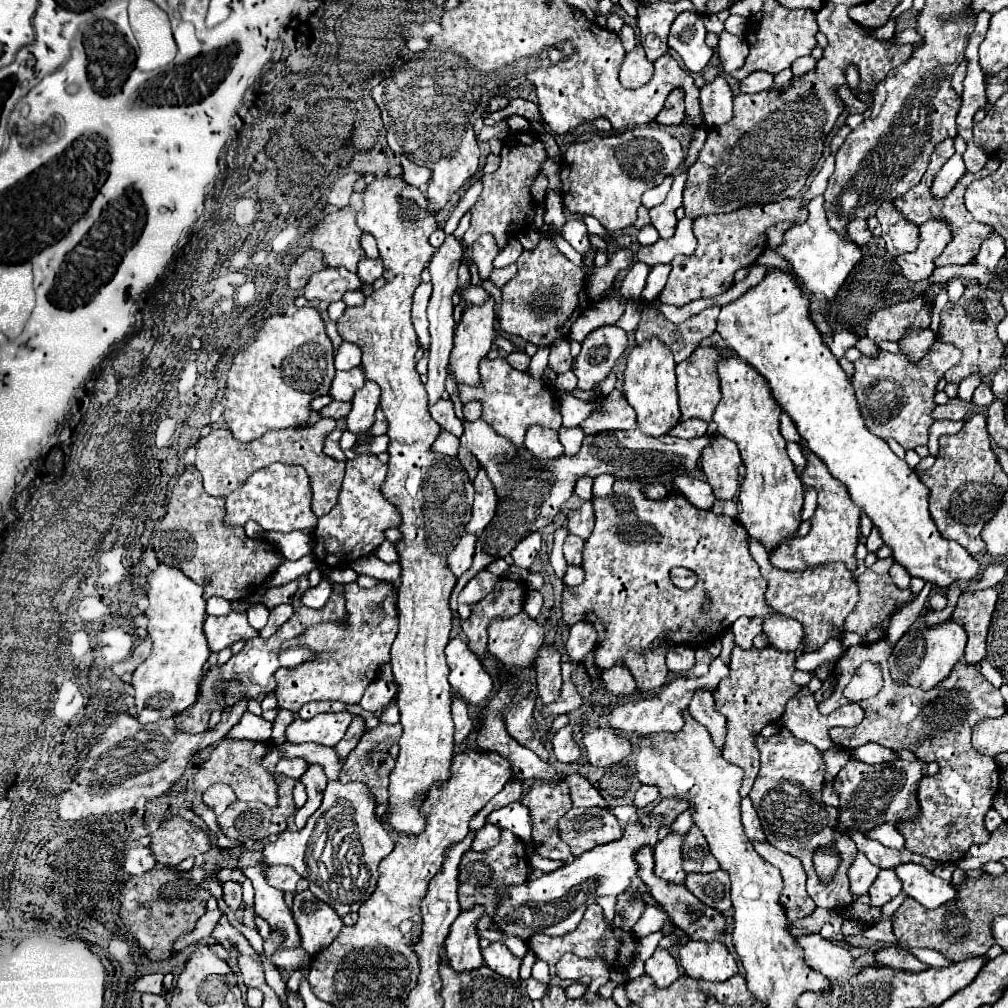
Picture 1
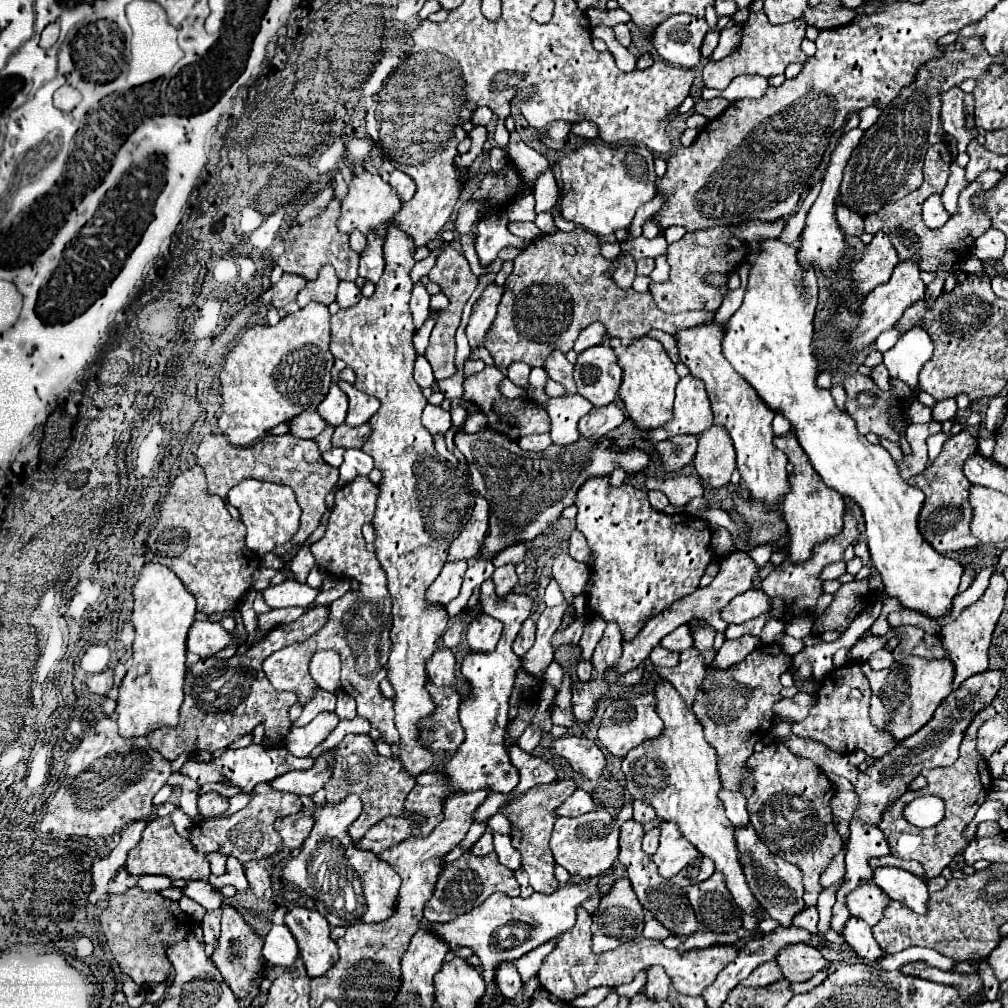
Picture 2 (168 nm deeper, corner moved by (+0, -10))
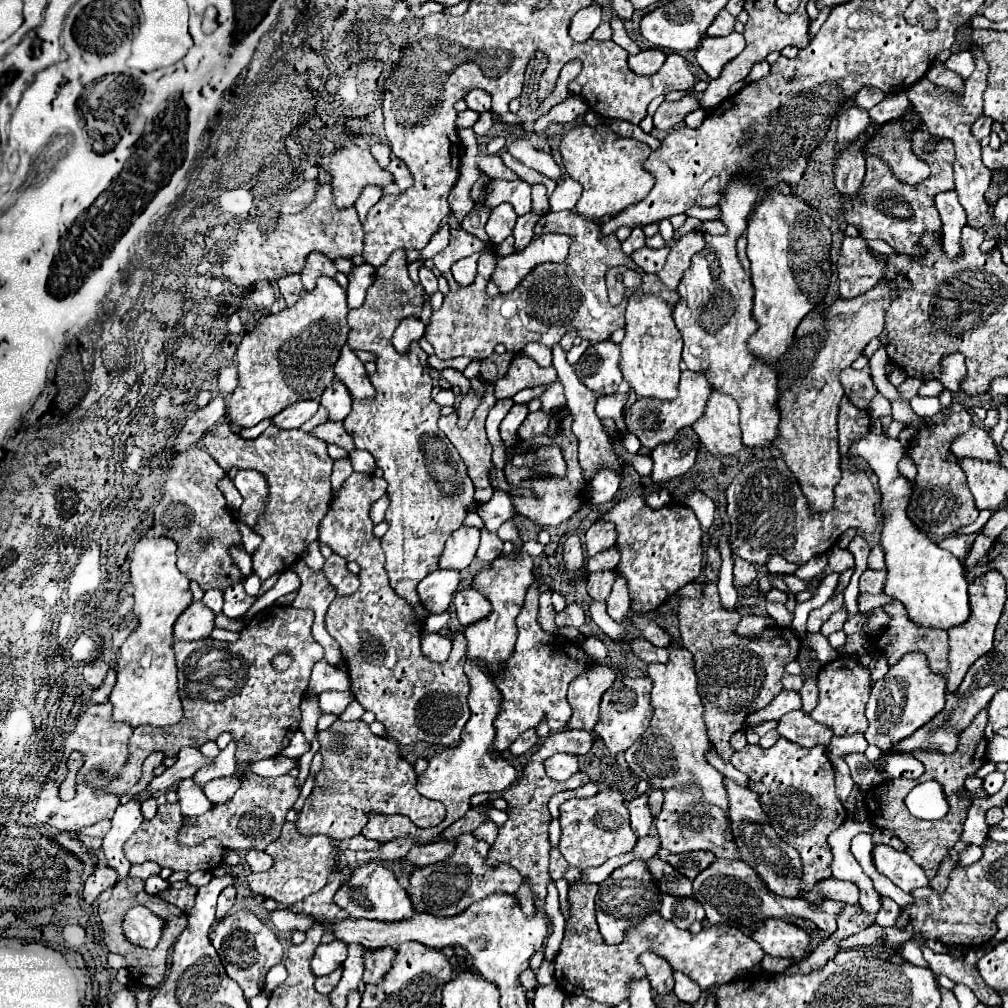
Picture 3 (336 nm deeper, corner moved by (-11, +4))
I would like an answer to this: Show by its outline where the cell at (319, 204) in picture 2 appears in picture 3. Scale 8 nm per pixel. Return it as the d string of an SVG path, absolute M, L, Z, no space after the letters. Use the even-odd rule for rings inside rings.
M307 180L307 182L303 182L299 188L291 190L291 192L287 194L287 198L285 198L279 214L297 214L297 212L301 212L301 210L307 206L307 202L313 200L317 186L319 186L319 184L317 184L315 180Z

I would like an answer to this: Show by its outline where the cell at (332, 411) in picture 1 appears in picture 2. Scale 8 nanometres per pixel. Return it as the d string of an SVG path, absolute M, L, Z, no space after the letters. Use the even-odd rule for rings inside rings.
M302 412L292 420L292 428L290 434L298 436L298 438L316 438L328 424L322 422L320 414L316 412Z

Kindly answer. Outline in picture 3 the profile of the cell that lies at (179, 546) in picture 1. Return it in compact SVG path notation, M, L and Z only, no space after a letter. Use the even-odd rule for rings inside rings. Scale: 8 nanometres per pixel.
M191 446L187 452L177 454L173 458L173 464L169 468L167 480L163 484L163 498L161 502L155 506L155 526L159 526L161 534L169 538L169 526L173 526L173 540L177 542L177 556L189 560L189 580L197 582L203 590L211 590L211 588L225 588L231 586L233 582L241 582L241 570L233 564L231 556L229 556L229 546L231 544L241 544L241 534L237 530L237 524L233 522L233 516L227 508L227 502L223 498L223 494L217 490L217 482L225 476L225 470L211 458L211 454L205 448L199 446ZM203 534L211 534L213 540L209 544L201 544L199 536Z

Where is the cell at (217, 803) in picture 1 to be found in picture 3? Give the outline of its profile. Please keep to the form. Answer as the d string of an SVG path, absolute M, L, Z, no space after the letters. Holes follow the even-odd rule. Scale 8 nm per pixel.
M231 776L231 778L215 778L211 782L207 782L203 786L203 792L205 796L215 802L215 804L223 804L227 800L233 798L233 792L239 788L241 780L237 776Z

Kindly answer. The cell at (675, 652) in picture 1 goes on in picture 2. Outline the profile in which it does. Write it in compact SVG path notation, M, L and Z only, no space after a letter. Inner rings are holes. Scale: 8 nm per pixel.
M656 646L652 652L650 652L650 656L648 656L648 660L654 664L654 666L676 666L676 662L680 662L680 654L676 654L676 652L672 652L672 650L666 650L666 648L662 648L662 646Z

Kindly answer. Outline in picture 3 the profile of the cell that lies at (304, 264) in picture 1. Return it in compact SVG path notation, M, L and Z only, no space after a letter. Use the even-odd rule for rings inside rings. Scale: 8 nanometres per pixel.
M299 274L283 276L283 278L277 282L277 288L279 288L281 296L283 296L285 302L287 302L287 308L293 306L293 304L299 300L301 292L303 292L303 286L301 286L301 278L299 278Z

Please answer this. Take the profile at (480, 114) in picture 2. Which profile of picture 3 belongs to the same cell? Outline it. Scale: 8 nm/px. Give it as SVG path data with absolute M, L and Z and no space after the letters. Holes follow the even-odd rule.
M471 90L467 94L467 98L463 98L467 102L467 106L475 112L487 112L491 108L491 96L483 90Z

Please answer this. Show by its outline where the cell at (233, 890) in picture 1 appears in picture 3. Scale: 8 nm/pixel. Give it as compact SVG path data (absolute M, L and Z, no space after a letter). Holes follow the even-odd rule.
M239 910L233 916L219 920L215 924L215 930L209 934L209 940L215 946L227 976L231 976L241 986L247 1000L251 1000L263 990L265 974L283 958L283 946L277 940L273 928L249 910Z

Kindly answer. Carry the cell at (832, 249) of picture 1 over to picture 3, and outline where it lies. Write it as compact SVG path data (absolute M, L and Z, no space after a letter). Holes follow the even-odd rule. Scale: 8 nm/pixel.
M851 106L847 110L843 110L839 114L839 126L837 126L837 146L835 150L843 150L847 148L847 144L855 142L867 128L871 126L869 120L869 112L859 108L859 106Z

